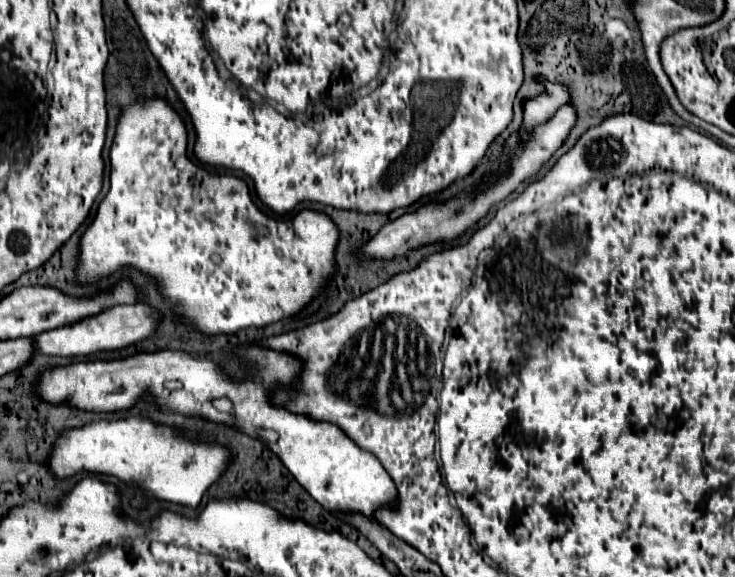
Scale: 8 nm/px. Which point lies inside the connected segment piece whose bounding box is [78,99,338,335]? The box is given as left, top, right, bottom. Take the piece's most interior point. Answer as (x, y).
(225, 265)

